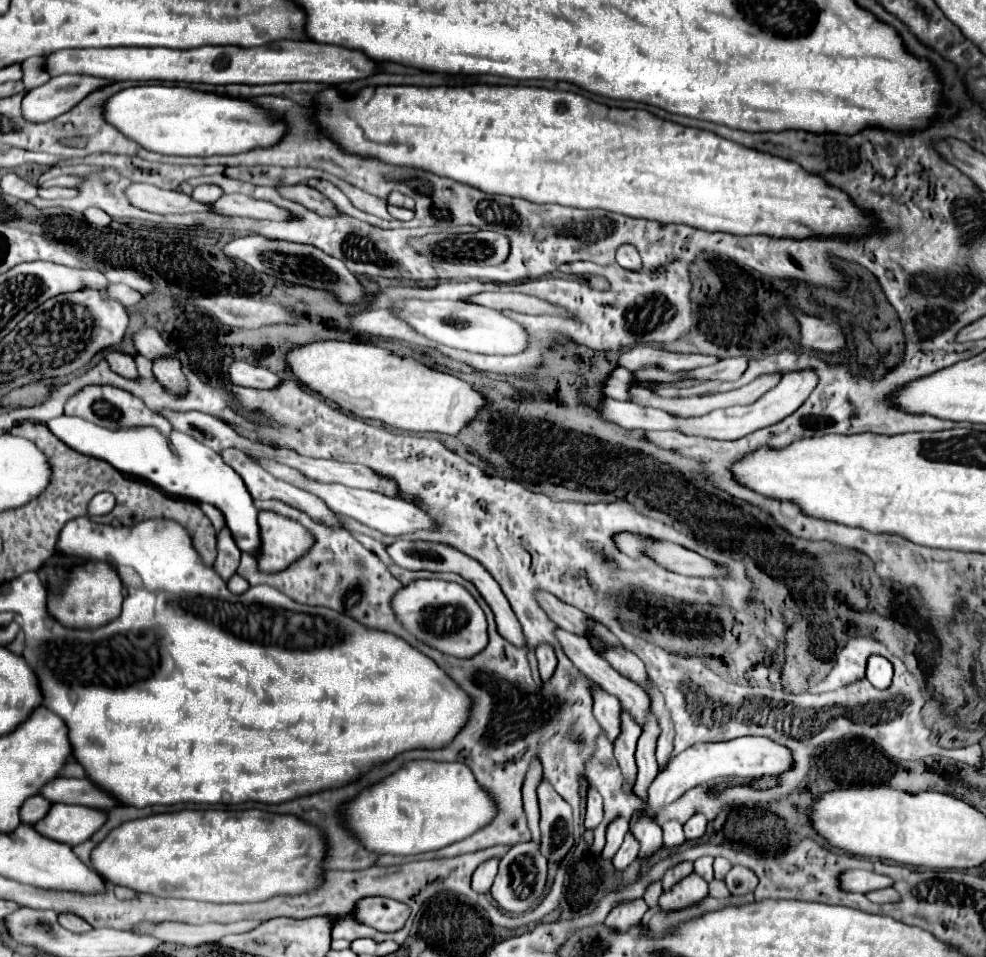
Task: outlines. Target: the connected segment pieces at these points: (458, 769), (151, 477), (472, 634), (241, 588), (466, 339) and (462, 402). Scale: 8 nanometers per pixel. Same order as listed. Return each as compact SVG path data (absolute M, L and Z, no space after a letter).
M406 762L386 780L362 790L344 806L344 820L354 836L378 854L420 854L460 842L498 814L488 790L478 786L472 770L462 762Z
M66 414L52 418L50 422L46 422L46 426L56 438L60 438L66 446L70 446L80 454L106 460L116 470L128 476L154 482L154 486L166 490L172 496L188 498L194 502L208 502L216 506L224 514L226 524L236 540L236 546L254 558L260 554L262 538L258 526L258 510L242 478L238 478L238 474L234 474L234 470L230 470L230 466L226 466L226 462L222 462L222 458L214 450L190 438L188 434L172 430L170 438L166 438L156 428L150 426L108 430L96 426L94 422L82 420L78 416L66 416Z
M416 580L404 586L392 600L396 618L414 634L418 640L438 648L444 654L456 658L472 658L482 652L488 644L488 624L484 610L478 606L474 596L456 582L446 580Z
M234 574L230 580L228 580L228 588L234 592L234 594L242 594L250 588L250 584L240 576L240 574Z
M406 300L406 302L398 302L394 310L400 318L404 318L412 328L416 328L426 338L460 350L470 350L480 354L520 354L528 348L530 342L526 328L520 326L516 320L504 316L500 310L472 302Z
M314 342L290 350L286 362L304 386L320 392L346 412L406 432L438 432L456 436L490 404L476 386L434 370L414 358L398 356L368 342Z

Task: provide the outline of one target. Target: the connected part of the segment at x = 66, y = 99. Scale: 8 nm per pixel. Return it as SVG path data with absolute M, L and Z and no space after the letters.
M60 74L50 82L30 90L22 100L22 114L30 122L48 122L62 112L68 112L88 94L98 88L110 86L110 78L92 78L92 76L70 76Z

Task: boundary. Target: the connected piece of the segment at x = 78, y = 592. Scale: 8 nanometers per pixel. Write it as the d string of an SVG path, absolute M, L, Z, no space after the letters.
M84 562L70 566L70 586L62 594L48 594L48 614L70 628L100 628L120 616L122 610L122 582L108 562Z

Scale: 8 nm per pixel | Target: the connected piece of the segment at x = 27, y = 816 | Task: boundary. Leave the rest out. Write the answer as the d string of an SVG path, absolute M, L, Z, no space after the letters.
M36 794L36 796L32 796L32 798L28 798L28 800L24 802L24 806L22 806L22 810L20 810L20 820L22 820L22 822L32 822L32 824L36 824L38 820L42 820L42 818L48 814L50 806L52 806L50 800L40 798L40 794Z

